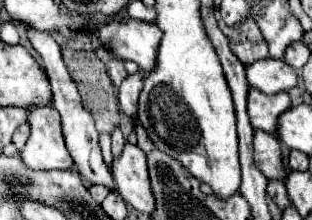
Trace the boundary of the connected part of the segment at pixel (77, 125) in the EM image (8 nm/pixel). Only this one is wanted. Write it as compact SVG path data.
M28 29L28 39L32 41L34 49L40 53L40 57L44 61L46 75L48 75L48 81L52 85L52 103L54 103L54 109L58 109L58 113L62 117L62 131L64 131L66 147L72 155L72 159L74 159L74 165L76 165L78 173L84 179L88 179L92 185L106 185L110 191L114 191L114 179L112 179L112 173L110 173L108 165L102 159L102 151L100 151L100 145L98 145L98 131L94 129L94 119L80 103L78 89L76 89L72 77L68 75L68 69L62 61L62 53L60 53L58 43L48 33L32 31L32 29Z

